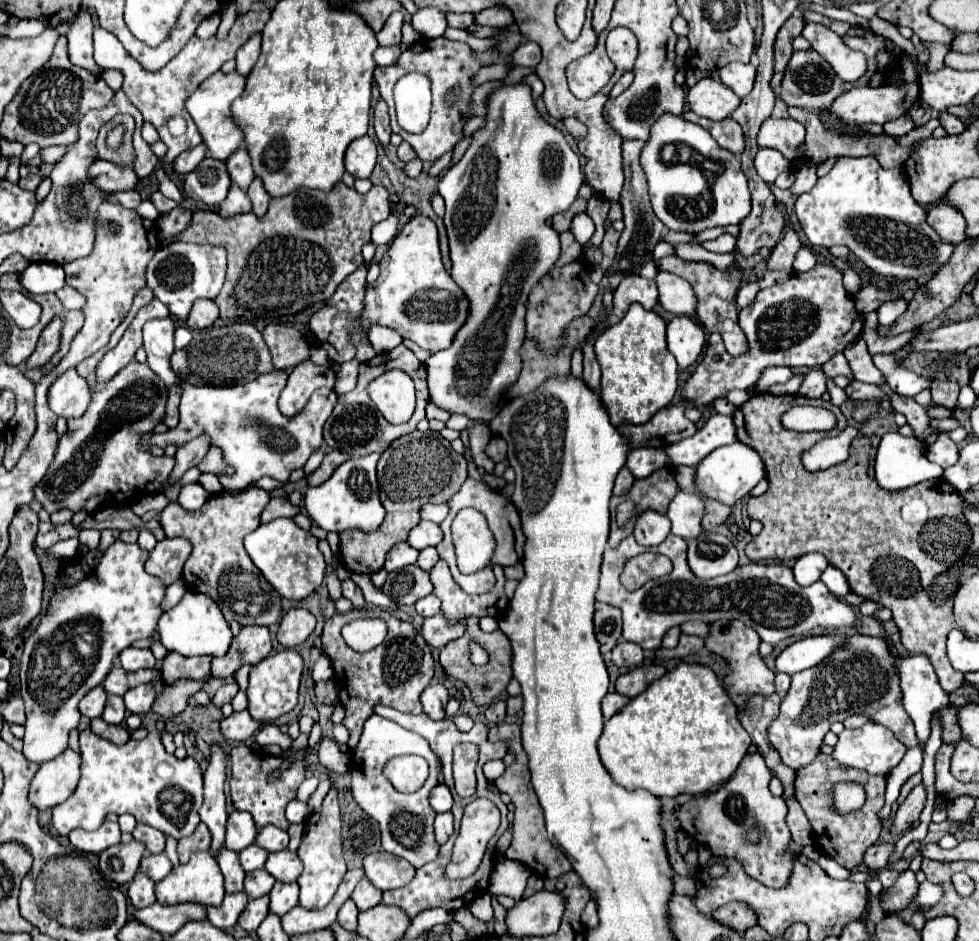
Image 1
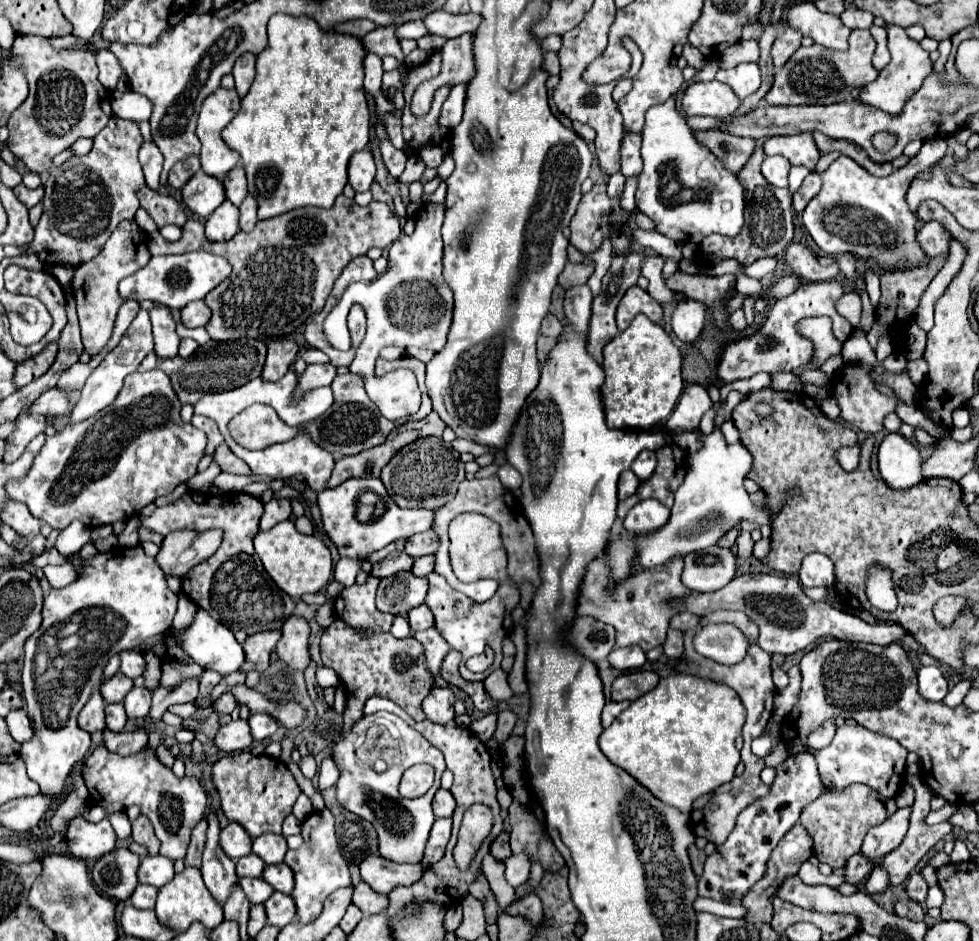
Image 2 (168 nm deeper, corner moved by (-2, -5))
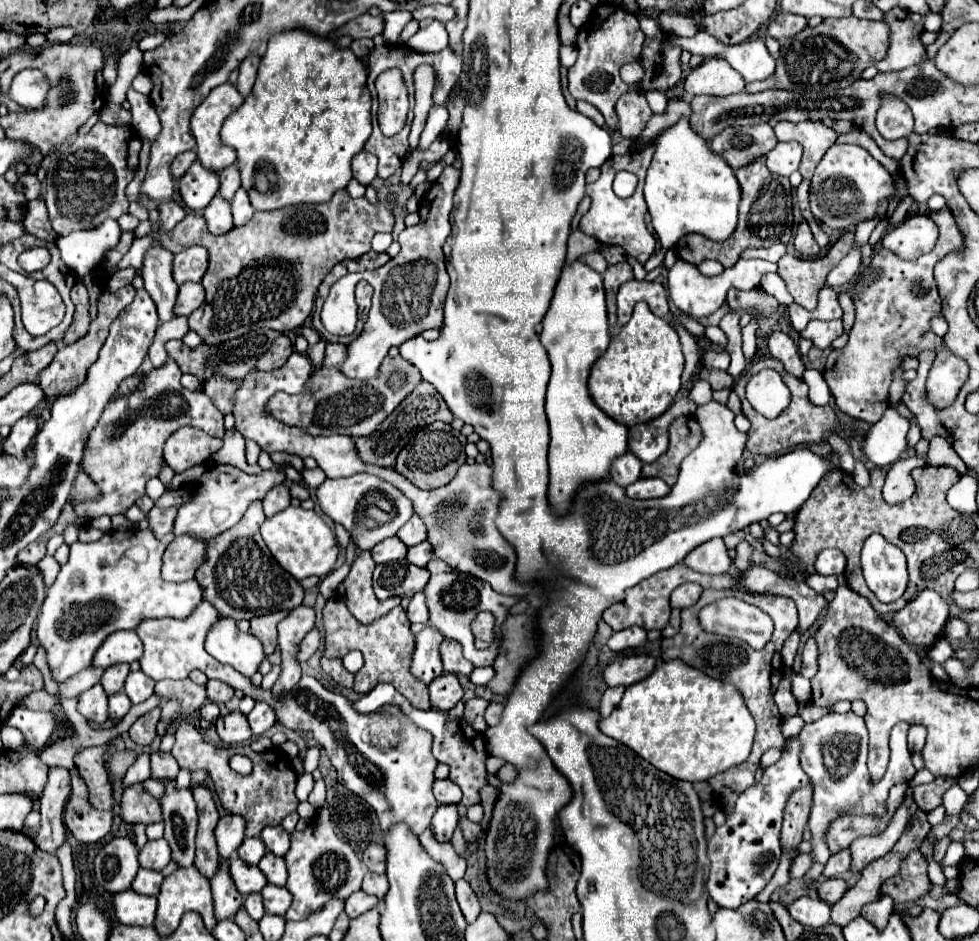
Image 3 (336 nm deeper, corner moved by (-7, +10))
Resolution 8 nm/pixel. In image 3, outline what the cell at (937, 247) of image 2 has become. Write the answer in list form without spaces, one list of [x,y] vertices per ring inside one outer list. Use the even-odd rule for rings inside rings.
[[[914,215],[886,233],[886,237],[882,239],[882,247],[898,255],[900,259],[918,259],[920,255],[932,251],[936,237],[936,225],[928,215]]]

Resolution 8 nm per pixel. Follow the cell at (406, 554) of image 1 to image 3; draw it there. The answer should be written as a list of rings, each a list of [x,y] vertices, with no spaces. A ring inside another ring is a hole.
[[[392,537],[392,539],[384,539],[384,541],[376,543],[370,553],[376,563],[388,563],[388,561],[404,559],[406,551],[408,551],[408,547],[398,537]]]

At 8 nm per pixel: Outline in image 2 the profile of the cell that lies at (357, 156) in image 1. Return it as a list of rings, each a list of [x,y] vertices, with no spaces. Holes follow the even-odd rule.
[[[367,148],[355,152],[349,160],[349,184],[353,186],[353,190],[355,192],[369,190],[373,178],[375,178],[375,162],[371,152]]]

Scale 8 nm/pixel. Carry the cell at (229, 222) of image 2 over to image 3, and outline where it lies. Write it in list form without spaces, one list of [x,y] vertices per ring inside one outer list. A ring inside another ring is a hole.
[[[220,195],[214,197],[214,201],[204,209],[204,219],[208,225],[208,231],[214,235],[224,235],[228,233],[232,225],[232,215],[228,213],[228,201],[224,201]]]

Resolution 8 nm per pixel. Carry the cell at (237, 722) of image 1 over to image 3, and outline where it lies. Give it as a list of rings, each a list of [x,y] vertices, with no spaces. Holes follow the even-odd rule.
[[[232,711],[216,721],[216,731],[226,745],[240,745],[250,741],[252,733],[248,729],[248,719],[240,711]]]

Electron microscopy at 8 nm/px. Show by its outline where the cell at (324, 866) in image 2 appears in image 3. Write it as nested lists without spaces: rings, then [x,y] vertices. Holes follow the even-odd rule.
[[[322,809],[304,831],[292,833],[292,845],[284,859],[288,867],[286,889],[292,893],[292,905],[284,915],[286,921],[302,921],[322,909],[330,899],[348,899],[350,893],[360,889],[366,873],[364,863],[356,857],[352,847],[334,833],[328,809]]]

